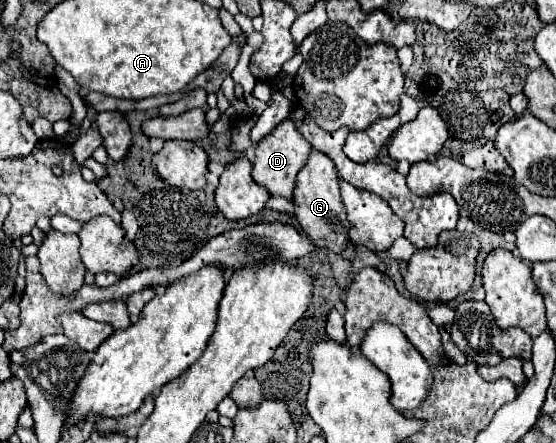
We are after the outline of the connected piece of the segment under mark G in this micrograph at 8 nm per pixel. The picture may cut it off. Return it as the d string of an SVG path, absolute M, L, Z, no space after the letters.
M313 150L307 164L297 174L297 188L293 194L293 202L295 202L295 218L301 224L303 232L309 236L309 240L317 248L325 248L329 252L339 254L347 248L349 236L347 236L347 212L345 212L347 208L341 200L337 178L339 176L331 158Z

